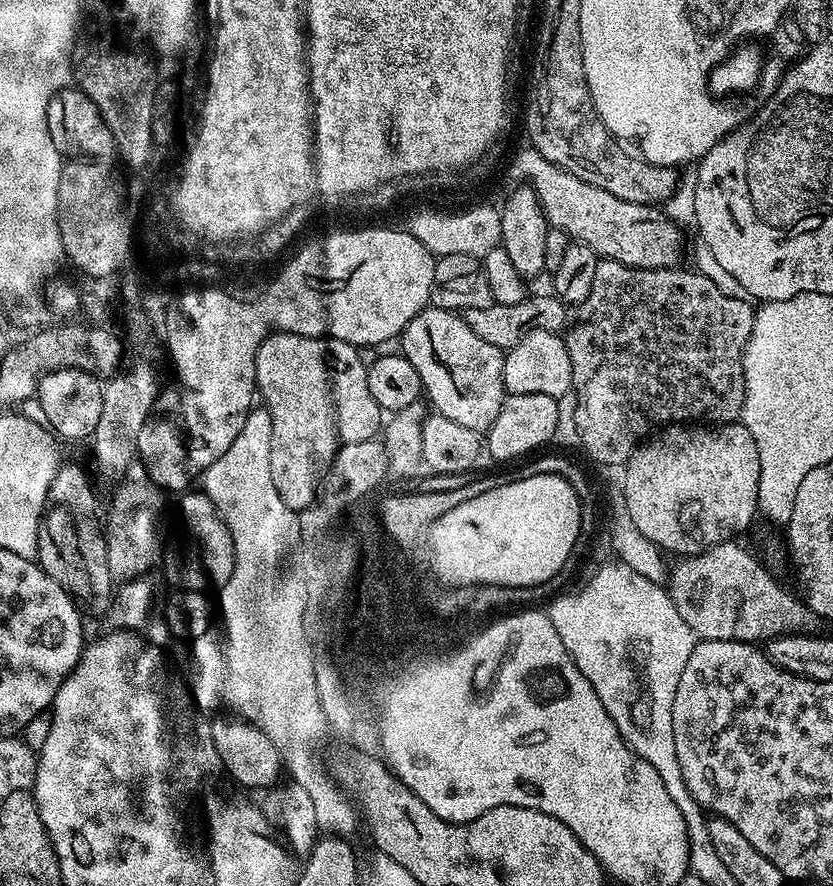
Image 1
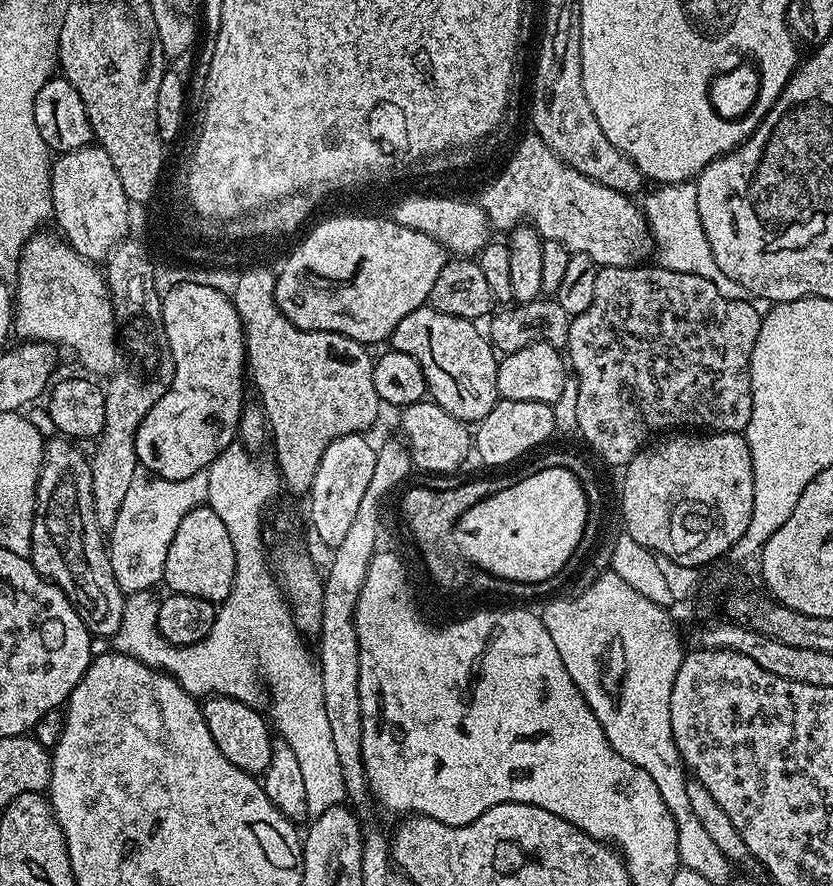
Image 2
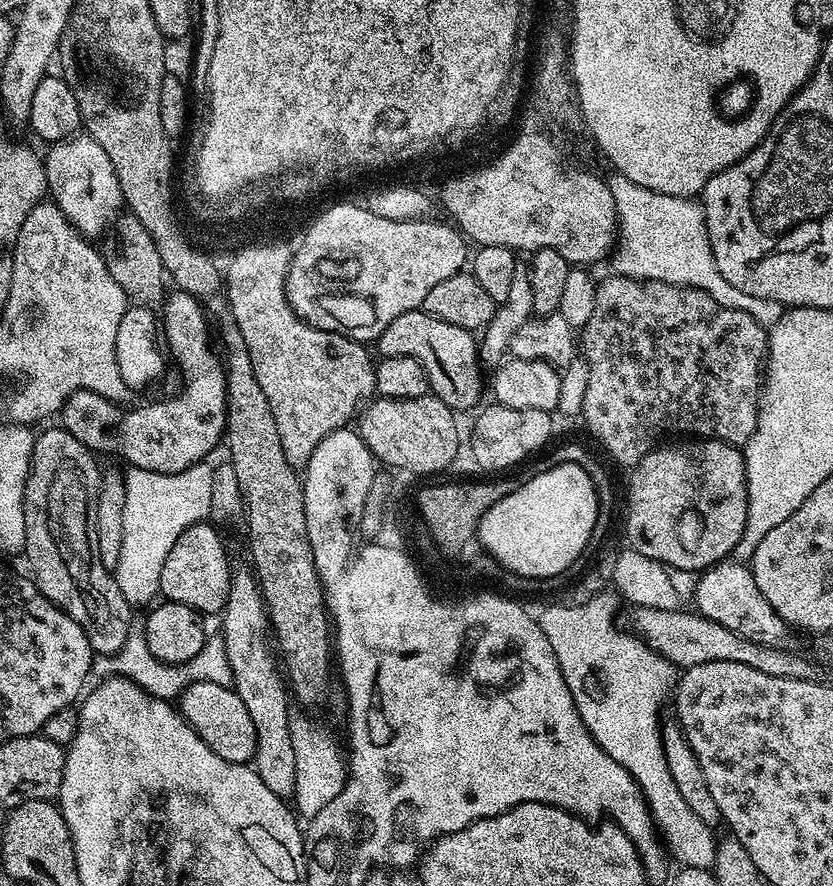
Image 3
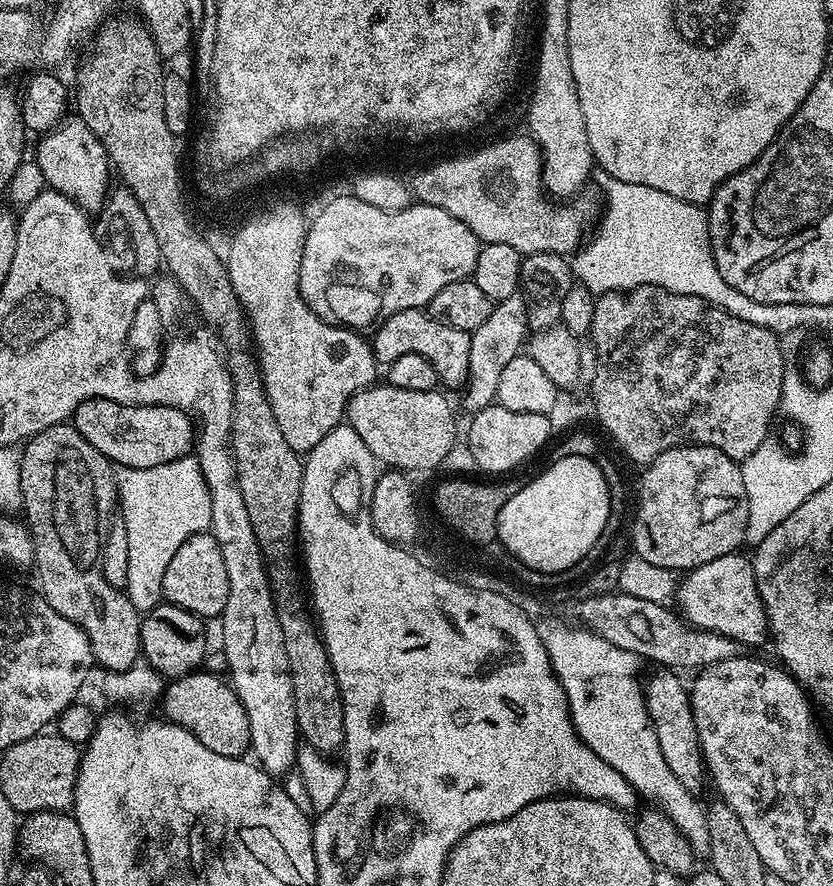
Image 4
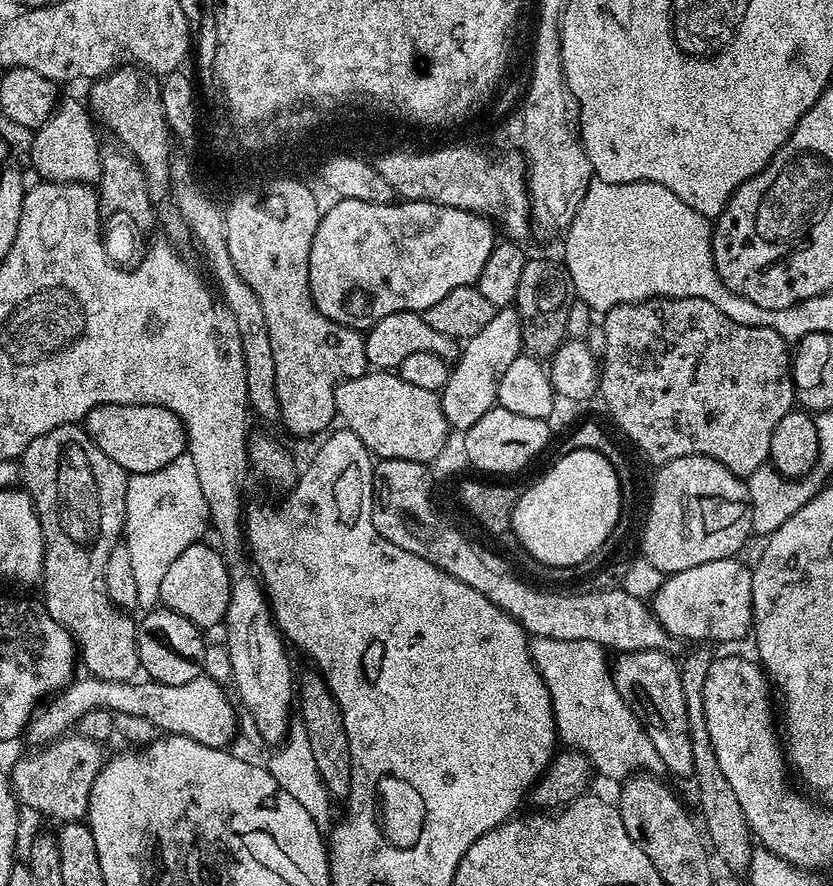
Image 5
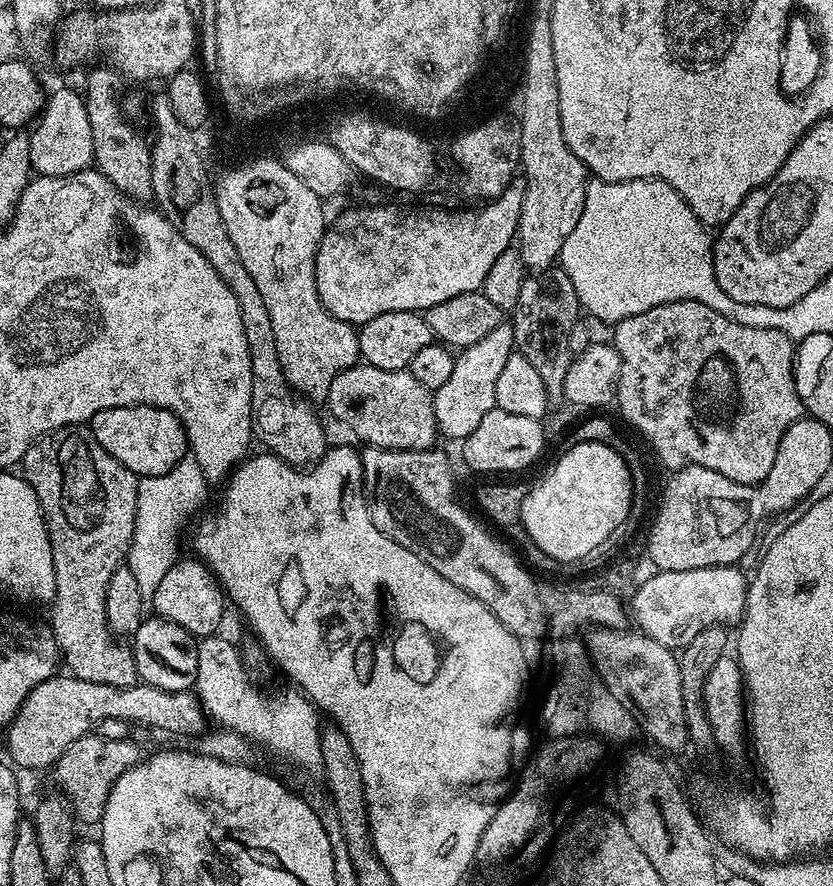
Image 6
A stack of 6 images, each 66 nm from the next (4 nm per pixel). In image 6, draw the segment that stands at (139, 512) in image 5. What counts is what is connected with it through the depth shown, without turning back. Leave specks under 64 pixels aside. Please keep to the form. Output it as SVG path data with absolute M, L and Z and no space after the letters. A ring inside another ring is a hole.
M184 456L166 474L143 476L139 479L138 510L135 511L134 538L128 549L126 566L133 571L141 588L142 600L150 604L166 571L176 563L180 530L190 516L203 504L208 481L197 460Z

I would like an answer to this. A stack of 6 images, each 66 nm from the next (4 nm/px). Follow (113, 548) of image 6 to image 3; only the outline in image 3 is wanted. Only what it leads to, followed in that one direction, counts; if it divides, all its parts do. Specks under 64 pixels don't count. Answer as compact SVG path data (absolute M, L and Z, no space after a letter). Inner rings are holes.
M63 426L48 428L32 441L32 457L28 463L28 477L24 487L24 535L23 559L28 559L40 592L50 602L58 605L78 626L82 626L88 635L93 653L109 658L115 657L122 650L127 636L134 627L132 614L134 608L128 604L118 588L113 573L102 566L102 558L98 558L98 530L96 515L98 514L98 490L102 468L96 465L97 457L91 448L78 442L75 432L67 432Z

